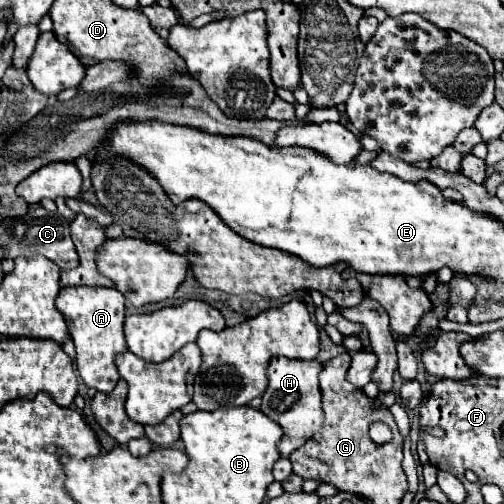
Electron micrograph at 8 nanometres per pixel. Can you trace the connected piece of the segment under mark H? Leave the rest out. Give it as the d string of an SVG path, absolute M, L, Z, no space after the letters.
M274 357L270 361L268 389L262 395L260 411L266 413L270 419L274 419L284 431L284 437L278 443L282 455L290 455L292 451L296 451L326 423L326 417L322 413L322 389L318 389L320 373L322 373L322 363L318 363L316 359L300 361L288 357Z

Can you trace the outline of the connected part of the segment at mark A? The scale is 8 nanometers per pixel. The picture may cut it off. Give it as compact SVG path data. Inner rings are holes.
M62 287L56 297L56 307L64 315L68 331L76 347L76 365L84 383L96 391L110 393L120 379L114 357L128 351L122 325L126 317L124 297L114 287Z

